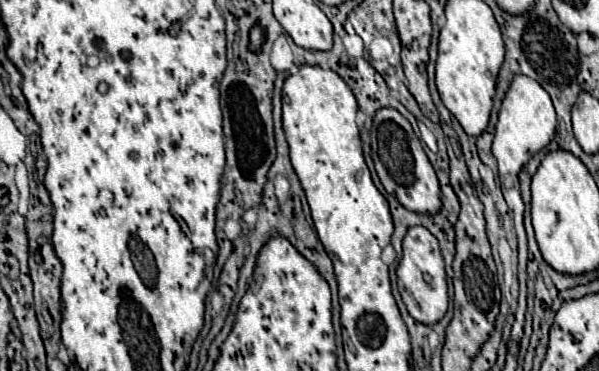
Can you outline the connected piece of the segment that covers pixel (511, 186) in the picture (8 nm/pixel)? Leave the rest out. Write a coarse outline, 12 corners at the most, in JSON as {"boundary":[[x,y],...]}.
{"boundary":[[514,74],[498,112],[492,154],[518,236],[524,326],[526,232],[518,172],[556,132],[548,92]]}

